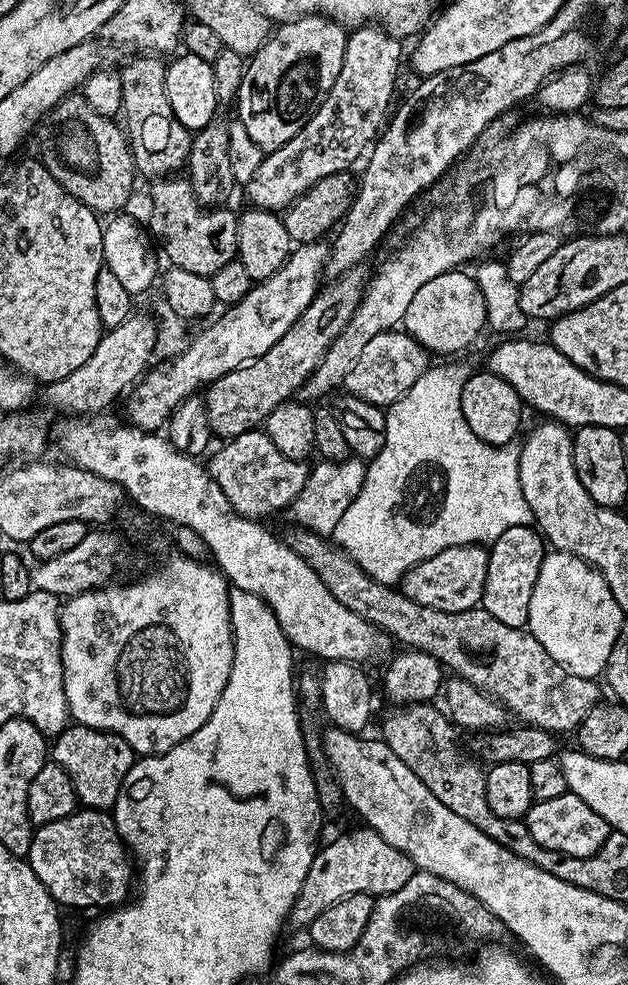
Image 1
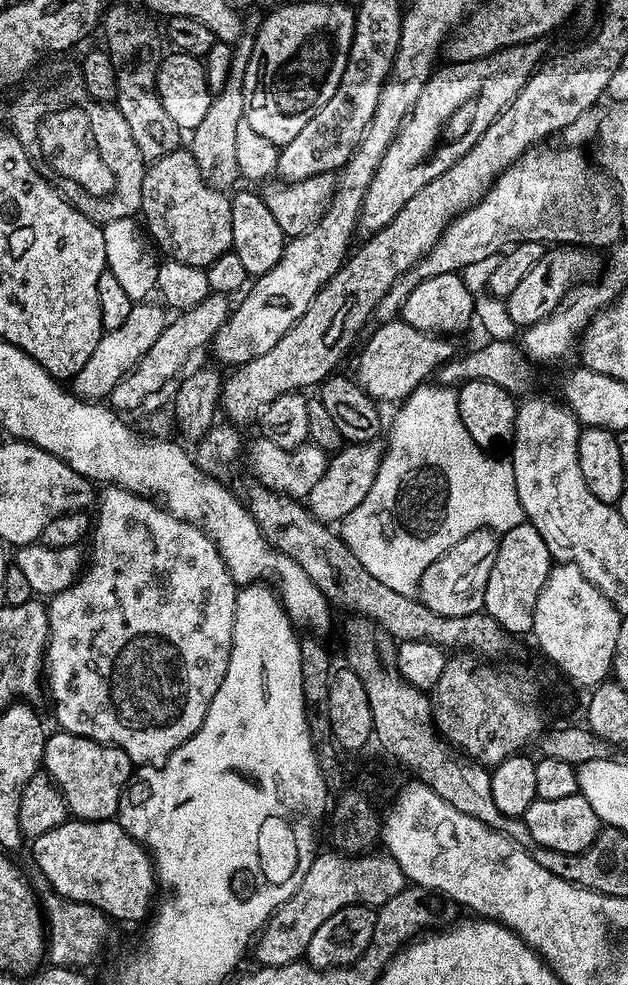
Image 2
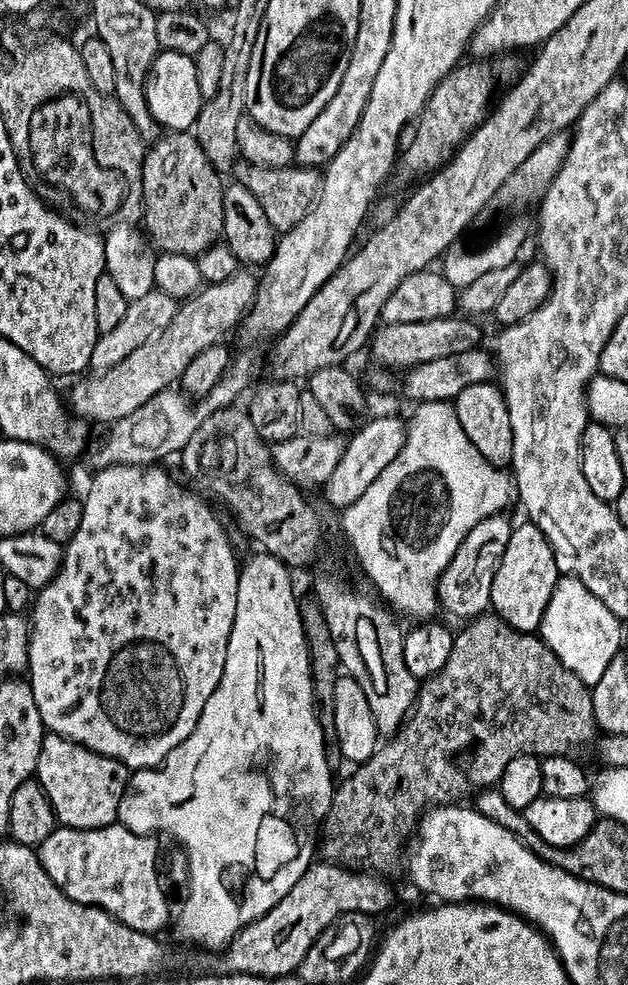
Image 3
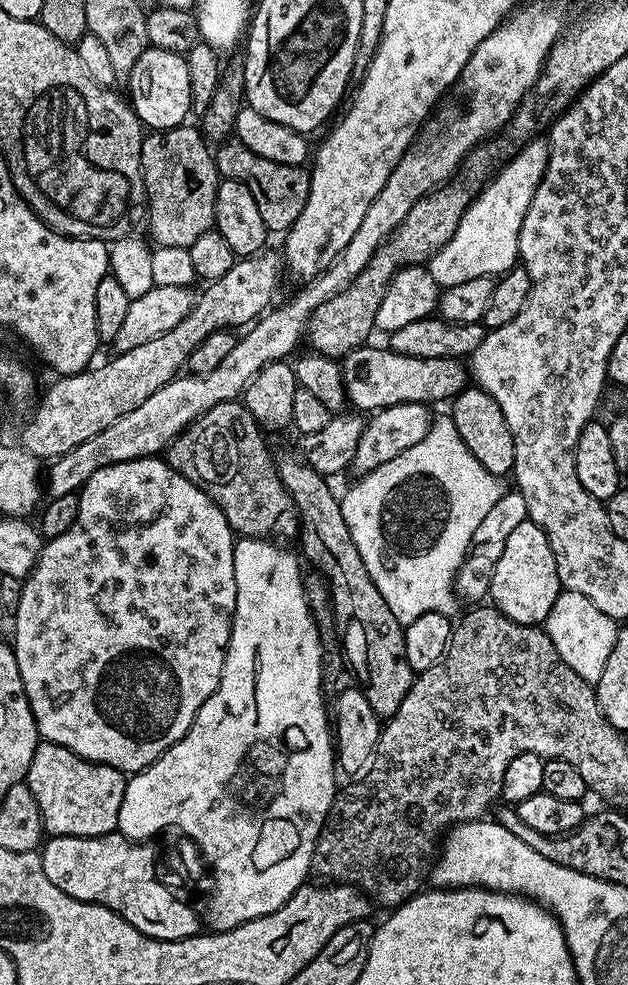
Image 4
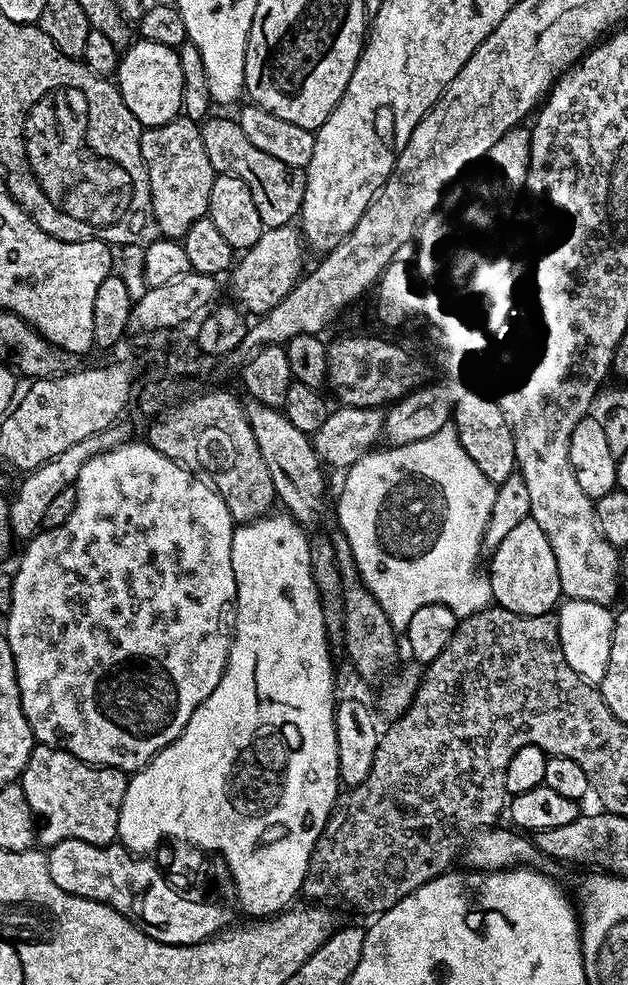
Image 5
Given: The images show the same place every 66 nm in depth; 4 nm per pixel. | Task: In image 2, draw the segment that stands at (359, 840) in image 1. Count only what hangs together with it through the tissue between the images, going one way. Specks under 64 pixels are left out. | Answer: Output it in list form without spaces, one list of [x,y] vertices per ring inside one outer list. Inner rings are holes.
[[[321,851],[313,856],[310,870],[306,870],[306,878],[302,878],[298,890],[294,890],[294,894],[282,902],[282,906],[272,913],[268,923],[260,929],[254,940],[257,965],[277,968],[283,964],[297,963],[307,953],[314,930],[318,930],[318,926],[322,926],[330,914],[351,904],[367,904],[373,910],[379,909],[381,904],[390,902],[390,898],[394,898],[394,894],[406,886],[404,872],[390,855],[331,851]]]

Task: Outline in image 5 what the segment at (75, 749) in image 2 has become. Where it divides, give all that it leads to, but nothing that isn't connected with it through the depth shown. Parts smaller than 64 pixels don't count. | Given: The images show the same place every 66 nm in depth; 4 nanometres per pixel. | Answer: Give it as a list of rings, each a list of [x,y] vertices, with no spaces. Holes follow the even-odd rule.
[[[37,743],[18,783],[30,802],[36,822],[36,839],[44,846],[63,840],[81,840],[91,844],[111,844],[117,839],[118,814],[126,794],[129,777],[119,768],[87,764],[65,748]]]

